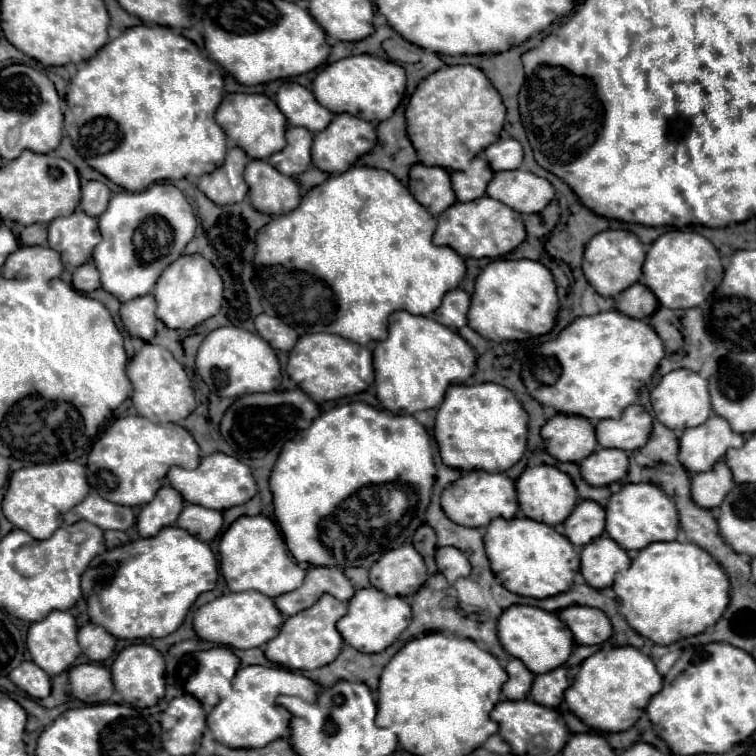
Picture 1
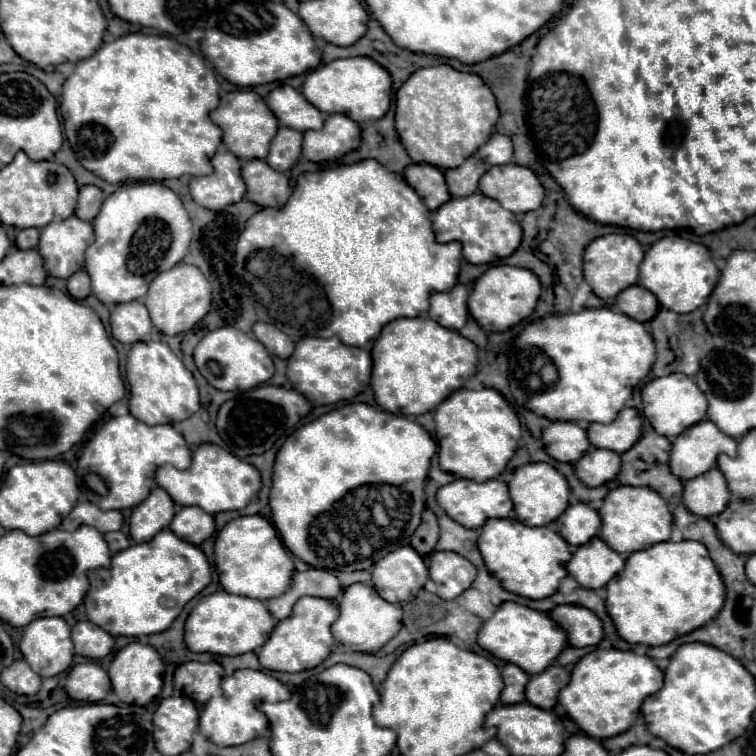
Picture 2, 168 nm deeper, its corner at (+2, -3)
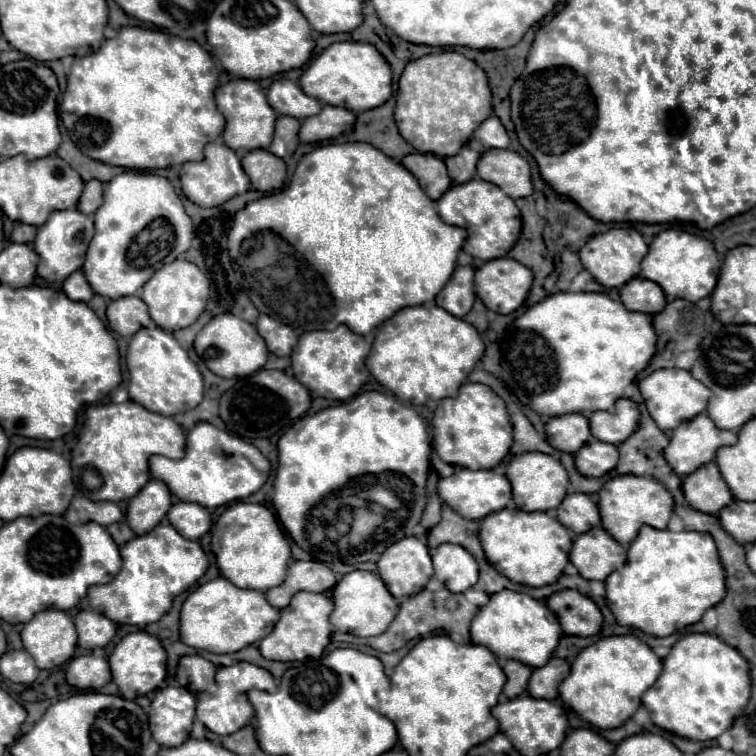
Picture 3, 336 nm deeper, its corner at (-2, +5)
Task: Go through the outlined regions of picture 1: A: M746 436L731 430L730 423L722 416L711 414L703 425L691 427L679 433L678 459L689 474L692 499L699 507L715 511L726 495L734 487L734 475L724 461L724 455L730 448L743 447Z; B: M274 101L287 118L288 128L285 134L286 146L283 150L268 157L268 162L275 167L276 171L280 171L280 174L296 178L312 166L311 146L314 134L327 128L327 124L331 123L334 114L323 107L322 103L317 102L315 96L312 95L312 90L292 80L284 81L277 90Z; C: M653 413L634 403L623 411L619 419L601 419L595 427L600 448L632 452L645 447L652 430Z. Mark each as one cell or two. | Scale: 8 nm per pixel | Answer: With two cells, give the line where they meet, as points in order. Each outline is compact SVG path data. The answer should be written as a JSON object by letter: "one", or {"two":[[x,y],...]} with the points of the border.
{"A":{"two":[[723,460],[720,459],[709,470],[695,472],[691,475]]},"B":{"two":[[288,126],[304,126],[314,133]]},"C":"one"}

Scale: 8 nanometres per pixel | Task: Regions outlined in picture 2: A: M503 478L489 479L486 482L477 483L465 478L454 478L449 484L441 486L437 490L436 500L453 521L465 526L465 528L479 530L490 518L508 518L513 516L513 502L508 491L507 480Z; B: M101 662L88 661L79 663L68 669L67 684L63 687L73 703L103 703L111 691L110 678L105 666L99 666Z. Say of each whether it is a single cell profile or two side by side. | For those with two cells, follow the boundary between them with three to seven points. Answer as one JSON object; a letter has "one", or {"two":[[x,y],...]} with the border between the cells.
{"A":"one","B":"one"}

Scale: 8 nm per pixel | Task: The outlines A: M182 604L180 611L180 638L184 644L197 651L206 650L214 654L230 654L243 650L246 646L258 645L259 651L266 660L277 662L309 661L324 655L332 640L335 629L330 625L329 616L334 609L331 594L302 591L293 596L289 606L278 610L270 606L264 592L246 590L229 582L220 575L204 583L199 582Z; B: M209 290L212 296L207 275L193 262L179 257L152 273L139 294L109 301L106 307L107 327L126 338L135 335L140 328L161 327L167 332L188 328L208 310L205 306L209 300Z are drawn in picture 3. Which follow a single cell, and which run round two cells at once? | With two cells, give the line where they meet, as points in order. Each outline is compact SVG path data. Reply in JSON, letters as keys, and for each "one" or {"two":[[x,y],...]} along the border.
{"A":{"two":[[280,611],[272,629],[257,644]]},"B":{"two":[[139,294],[148,309],[152,322],[156,326]]}}

